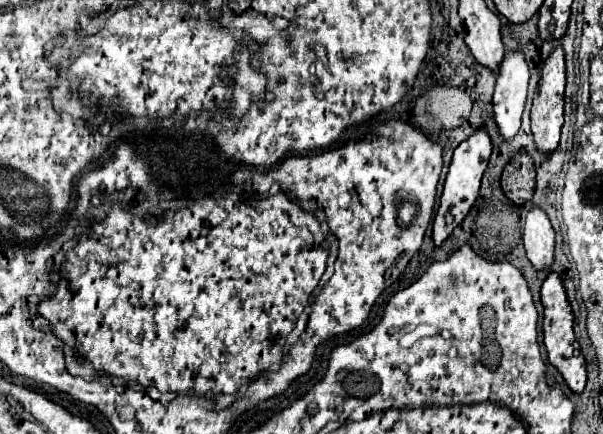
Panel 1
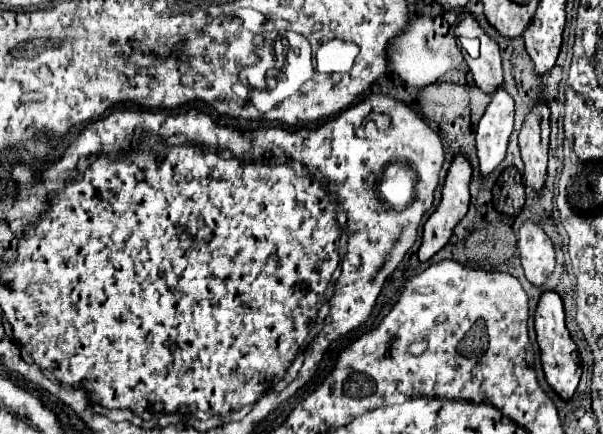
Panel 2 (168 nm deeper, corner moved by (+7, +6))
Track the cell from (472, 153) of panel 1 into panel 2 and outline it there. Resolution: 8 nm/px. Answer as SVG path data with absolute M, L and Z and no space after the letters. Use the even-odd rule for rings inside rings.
M459 152L455 154L451 166L449 166L449 172L447 172L447 178L445 178L445 184L443 184L443 190L441 190L441 202L439 206L435 208L435 212L429 216L429 220L425 222L425 232L423 232L423 244L419 248L419 260L425 262L429 260L435 252L439 252L451 238L451 232L455 228L455 224L465 216L467 208L469 208L469 182L471 182L471 174L473 174L473 168L471 168L471 162L469 162L469 156Z

